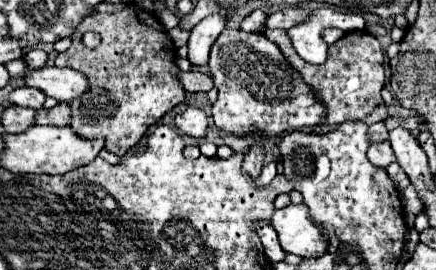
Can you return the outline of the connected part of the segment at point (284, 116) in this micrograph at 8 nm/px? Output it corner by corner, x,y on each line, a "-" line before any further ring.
226,28
210,50
208,66
218,88
212,118
214,124
226,132
248,134
248,130
254,128
262,130
262,134
278,136
282,132
316,126
324,116
324,108
314,98
310,86
286,64
278,46
264,34

